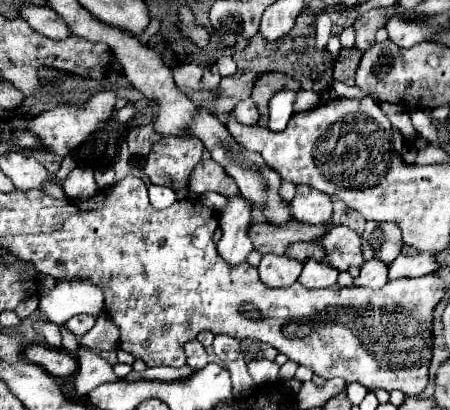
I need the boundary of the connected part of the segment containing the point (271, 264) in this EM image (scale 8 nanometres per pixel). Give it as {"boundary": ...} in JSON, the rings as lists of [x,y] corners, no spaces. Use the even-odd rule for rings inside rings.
{"boundary":[[[264,254],[258,266],[260,280],[270,288],[284,288],[298,280],[302,272],[302,262],[296,262],[288,256],[278,254]]]}

